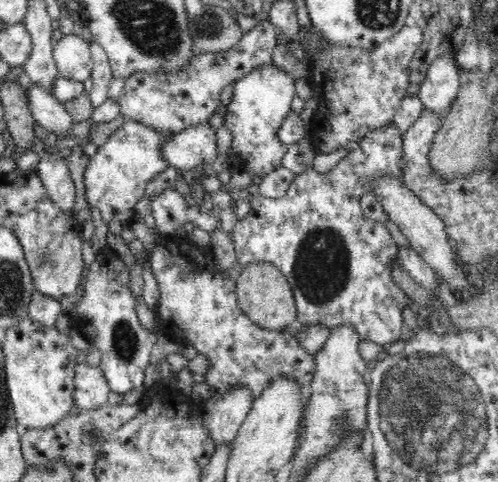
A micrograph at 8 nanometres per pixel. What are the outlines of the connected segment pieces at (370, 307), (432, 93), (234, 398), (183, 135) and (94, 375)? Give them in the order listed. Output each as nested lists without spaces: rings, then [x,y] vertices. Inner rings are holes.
[[[392,122],[359,141],[358,149],[352,149],[326,173],[310,168],[297,174],[282,198],[259,195],[250,199],[250,212],[234,225],[233,245],[237,262],[242,267],[251,262],[271,262],[286,277],[295,295],[298,309],[296,324],[308,328],[324,325],[332,330],[340,325],[354,325],[360,340],[370,340],[379,345],[400,339],[402,312],[410,306],[408,295],[392,279],[391,261],[397,260],[398,243],[386,225],[364,216],[360,198],[372,192],[374,178],[395,176],[403,184],[404,133]]]
[[[453,54],[440,56],[430,66],[417,94],[424,109],[436,113],[448,111],[460,90],[460,71]]]
[[[238,385],[230,389],[224,396],[219,399],[206,400],[203,402],[204,410],[202,414],[202,421],[204,427],[208,429],[210,439],[214,441],[214,445],[230,445],[237,435],[240,426],[248,416],[250,409],[253,407],[252,391],[246,385]]]
[[[209,122],[168,134],[162,144],[162,155],[168,166],[185,171],[200,168],[204,163],[213,164],[218,156],[215,130]]]
[[[76,364],[74,368],[74,405],[84,409],[97,409],[108,403],[110,385],[102,368]]]

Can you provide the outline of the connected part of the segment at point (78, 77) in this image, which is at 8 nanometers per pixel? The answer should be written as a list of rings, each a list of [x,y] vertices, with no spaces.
[[[73,33],[63,35],[54,46],[53,58],[59,76],[67,79],[83,82],[93,71],[90,43]]]

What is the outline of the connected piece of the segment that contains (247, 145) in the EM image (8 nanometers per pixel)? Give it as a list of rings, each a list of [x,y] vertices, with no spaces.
[[[275,65],[255,68],[235,82],[233,97],[226,106],[223,125],[233,135],[230,149],[233,150],[236,160],[232,166],[235,164],[251,176],[260,178],[283,166],[283,156],[288,145],[282,144],[277,134],[282,122],[292,111],[290,104],[296,95],[294,82],[292,75]]]

